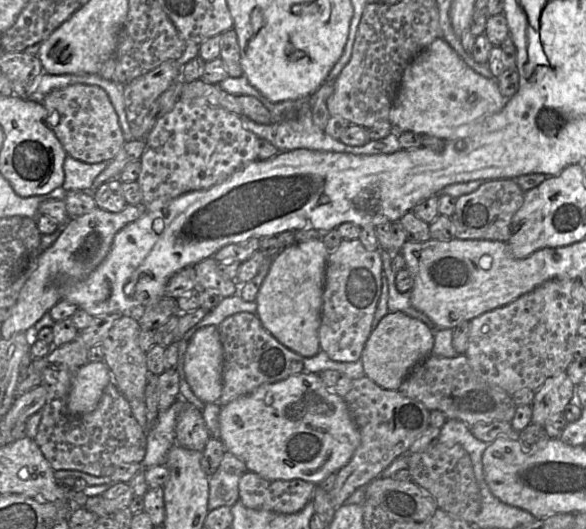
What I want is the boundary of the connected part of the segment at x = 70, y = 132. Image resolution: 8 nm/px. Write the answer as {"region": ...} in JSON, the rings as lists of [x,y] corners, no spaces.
{"region":[[[77,83],[54,90],[45,96],[46,122],[62,144],[66,154],[81,162],[110,162],[125,140],[108,94],[96,85]]]}

